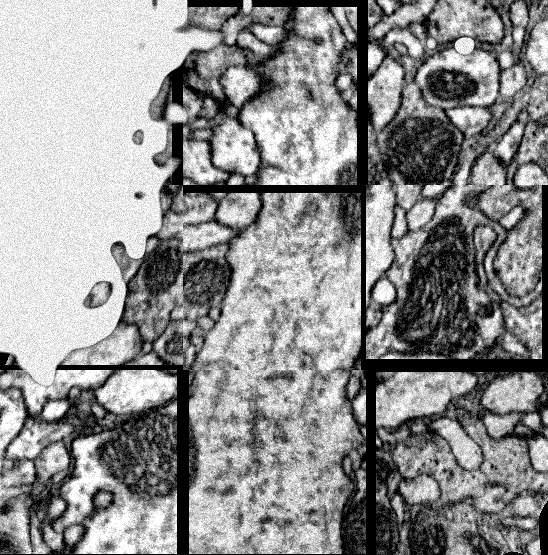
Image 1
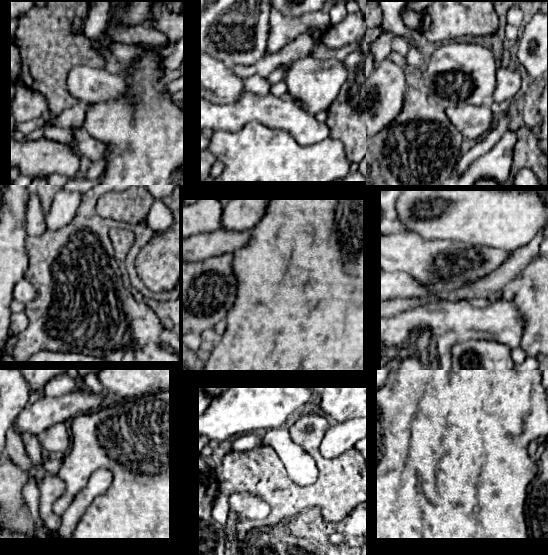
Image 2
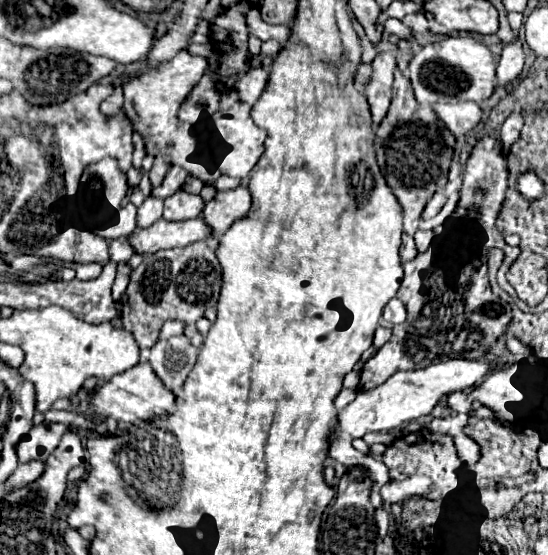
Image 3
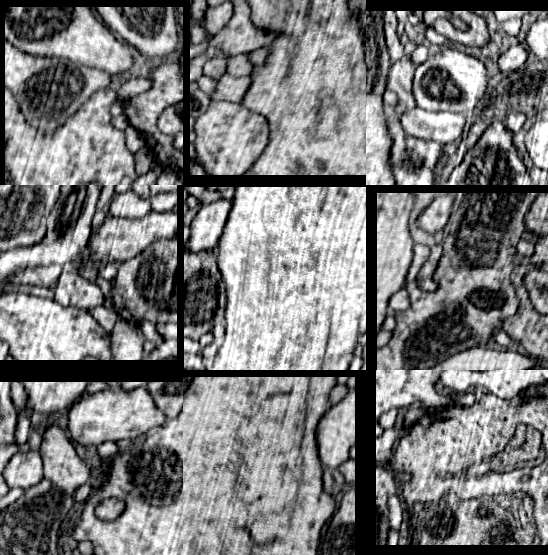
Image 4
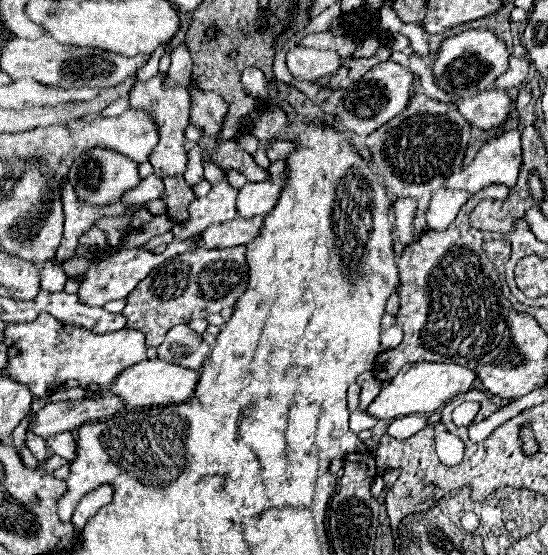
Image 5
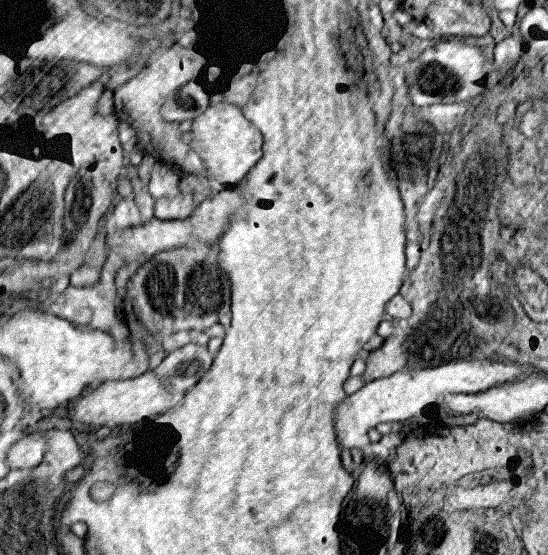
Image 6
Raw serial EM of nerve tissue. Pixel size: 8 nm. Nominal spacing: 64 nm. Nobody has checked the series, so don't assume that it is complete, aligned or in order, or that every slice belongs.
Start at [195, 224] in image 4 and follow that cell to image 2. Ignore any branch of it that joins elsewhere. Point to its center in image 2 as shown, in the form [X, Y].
[246, 209]

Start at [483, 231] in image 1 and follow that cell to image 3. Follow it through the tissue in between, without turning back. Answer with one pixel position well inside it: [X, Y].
[496, 255]

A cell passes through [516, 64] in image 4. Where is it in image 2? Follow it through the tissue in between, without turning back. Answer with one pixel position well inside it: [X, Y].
[509, 80]

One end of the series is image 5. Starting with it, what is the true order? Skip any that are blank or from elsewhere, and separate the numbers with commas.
5, 2, 1, 3, 6, 4

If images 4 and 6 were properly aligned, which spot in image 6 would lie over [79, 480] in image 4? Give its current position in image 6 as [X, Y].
[76, 464]

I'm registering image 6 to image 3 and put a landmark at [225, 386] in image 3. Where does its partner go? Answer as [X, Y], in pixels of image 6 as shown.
[240, 380]

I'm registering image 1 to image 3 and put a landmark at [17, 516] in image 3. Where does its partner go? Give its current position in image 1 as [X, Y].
[1, 522]

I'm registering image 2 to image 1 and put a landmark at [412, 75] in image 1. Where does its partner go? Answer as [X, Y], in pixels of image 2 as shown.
[410, 74]

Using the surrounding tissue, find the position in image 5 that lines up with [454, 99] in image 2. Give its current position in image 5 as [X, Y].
[460, 88]

